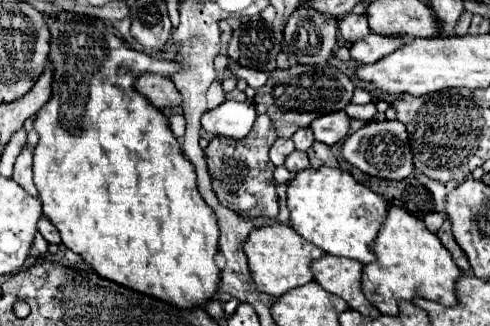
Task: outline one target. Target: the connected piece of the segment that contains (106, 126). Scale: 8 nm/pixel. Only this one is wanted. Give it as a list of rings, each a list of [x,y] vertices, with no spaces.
[[[46,18],[46,22],[50,32],[54,34],[50,40],[50,66],[54,68],[54,94],[48,100],[48,104],[36,114],[36,122],[34,122],[34,130],[40,134],[40,142],[34,148],[34,184],[40,194],[44,218],[48,218],[58,228],[62,244],[72,252],[80,254],[82,260],[96,274],[100,274],[100,278],[116,282],[134,292],[154,296],[180,310],[192,310],[204,306],[218,292],[218,284],[220,284],[220,270],[214,262],[214,256],[218,252],[218,238],[220,238],[216,216],[214,210],[200,198],[200,192],[196,190],[194,166],[182,156],[180,144],[176,142],[172,130],[168,128],[168,118],[162,116],[146,98],[140,98],[140,94],[136,94],[132,86],[136,76],[142,72],[178,72],[180,66],[176,62],[156,60],[150,58],[148,54],[126,48],[124,42],[114,34],[114,28],[108,22],[96,18],[86,18],[86,20],[70,18],[70,22],[64,22],[64,18]]]

